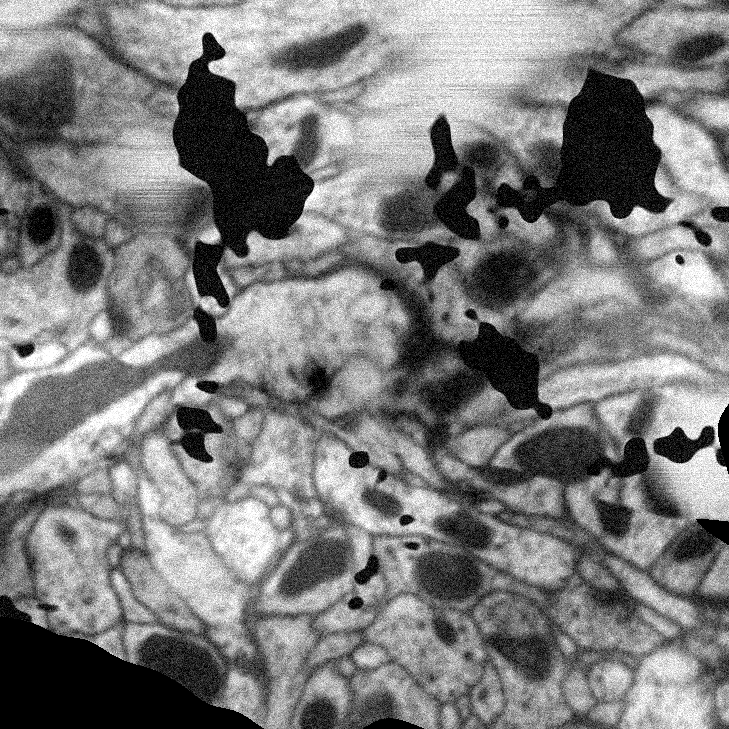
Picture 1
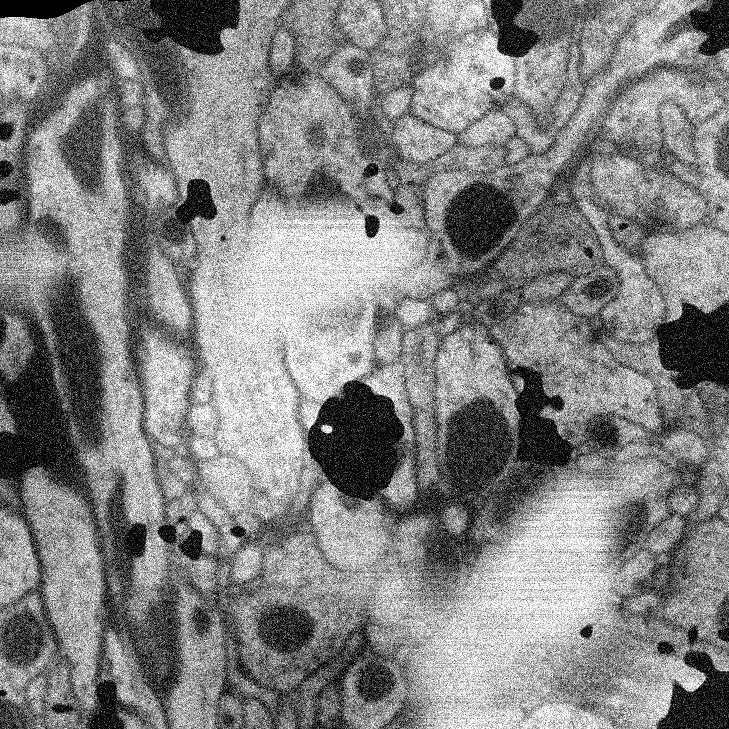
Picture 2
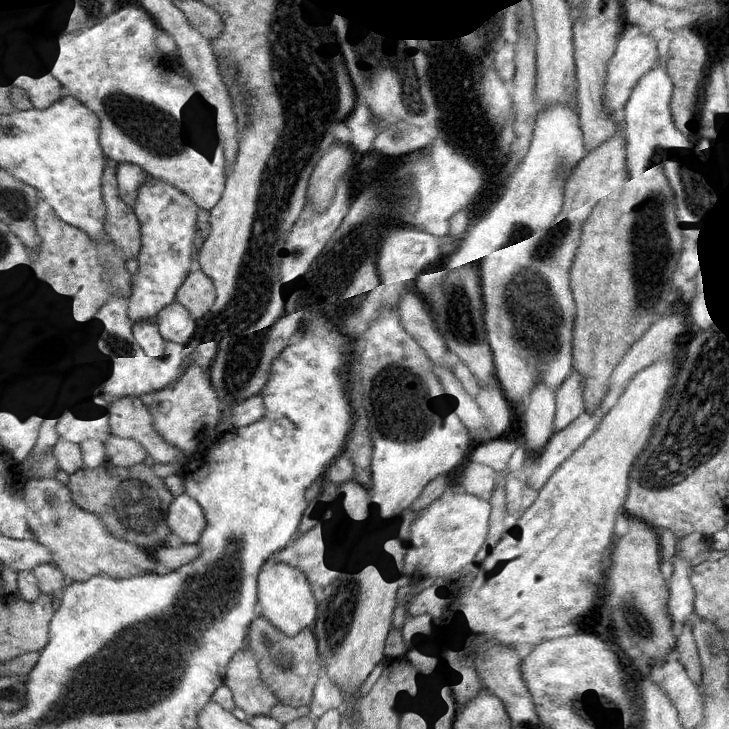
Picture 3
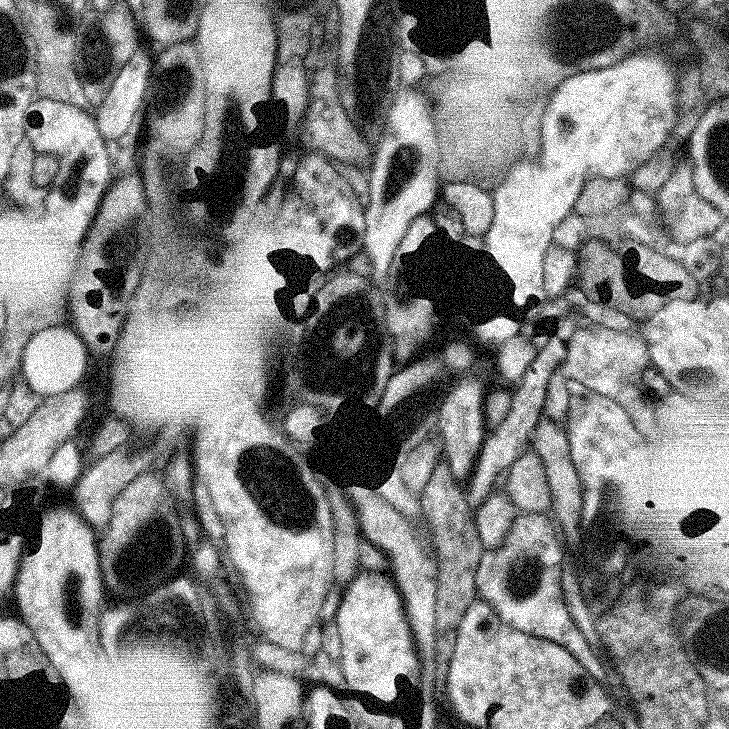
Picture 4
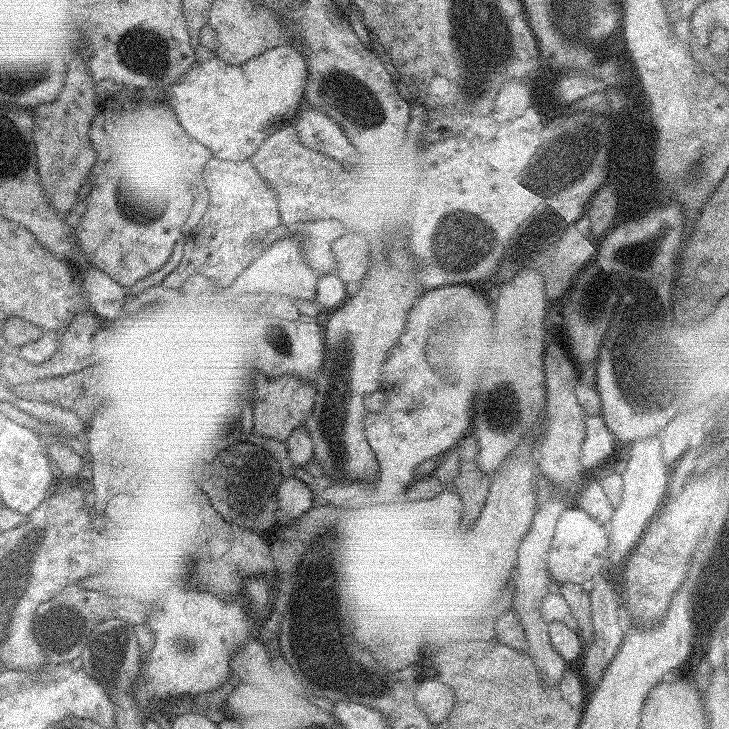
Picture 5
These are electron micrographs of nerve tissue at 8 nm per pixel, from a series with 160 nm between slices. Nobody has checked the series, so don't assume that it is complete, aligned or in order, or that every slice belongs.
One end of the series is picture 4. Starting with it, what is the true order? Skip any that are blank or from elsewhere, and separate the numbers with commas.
4, 1, 3, 5, 2

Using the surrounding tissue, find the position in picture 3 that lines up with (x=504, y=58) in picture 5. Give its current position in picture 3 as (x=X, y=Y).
(x=330, y=84)

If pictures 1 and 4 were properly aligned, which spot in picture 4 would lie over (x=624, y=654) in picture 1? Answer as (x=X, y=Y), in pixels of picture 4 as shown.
(x=684, y=728)

